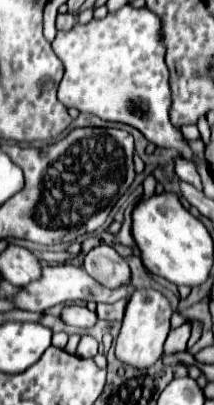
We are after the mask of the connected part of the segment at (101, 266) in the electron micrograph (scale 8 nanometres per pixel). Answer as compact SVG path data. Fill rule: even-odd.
M100 245L94 247L86 257L82 267L90 277L94 277L98 283L104 287L120 287L128 285L130 287L130 269L128 263L110 247L110 245Z

